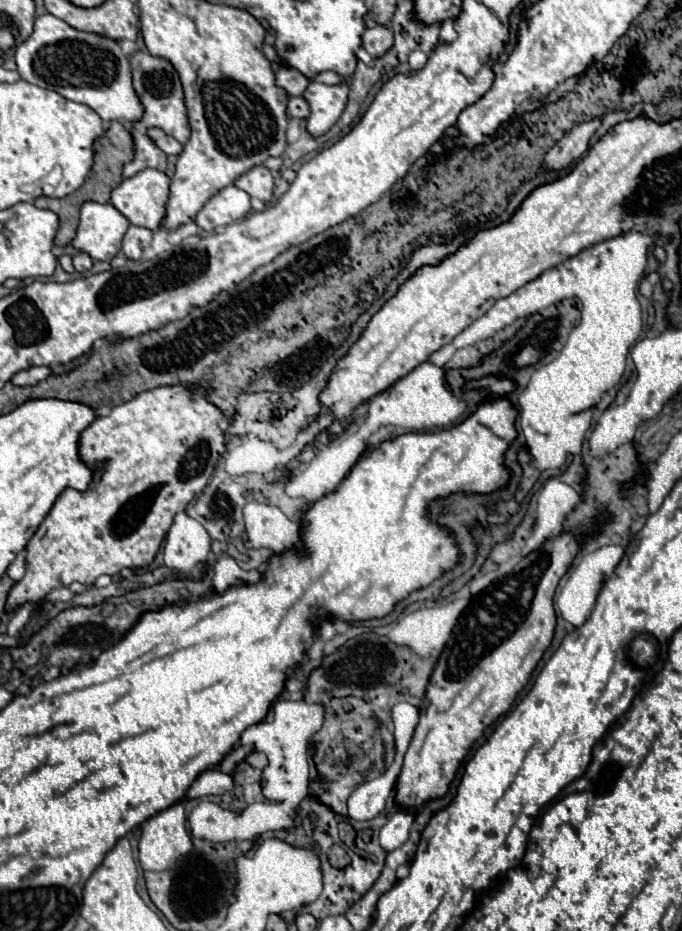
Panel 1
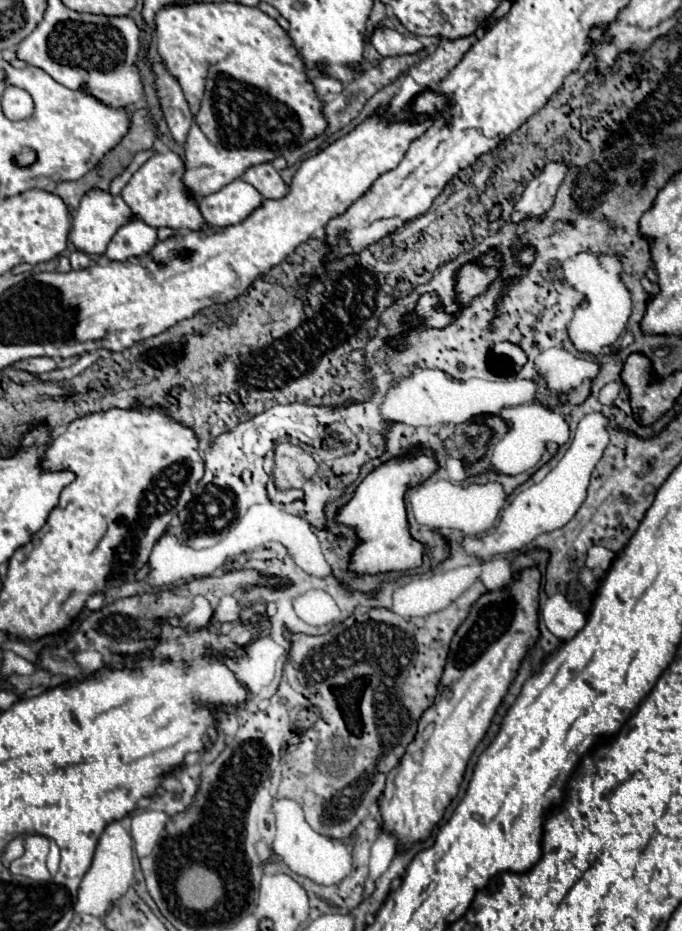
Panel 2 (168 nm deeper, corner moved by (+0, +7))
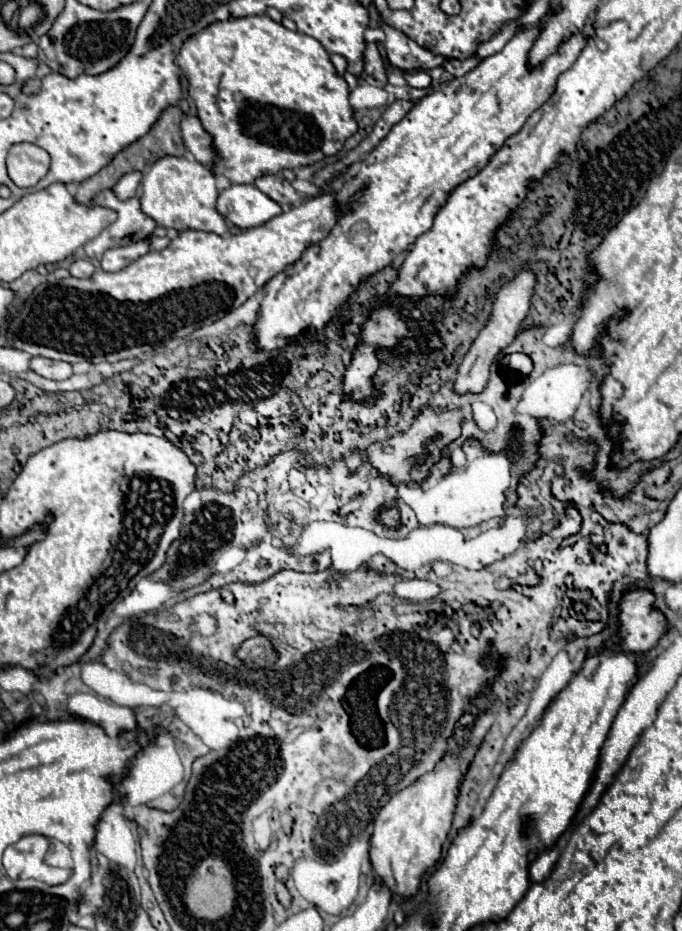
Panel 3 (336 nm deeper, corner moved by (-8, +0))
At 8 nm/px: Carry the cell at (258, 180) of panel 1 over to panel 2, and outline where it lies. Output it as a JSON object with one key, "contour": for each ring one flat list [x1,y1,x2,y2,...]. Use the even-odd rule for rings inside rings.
{"contour":[[258,164,248,168,242,180,252,184,264,198,282,198,288,194,288,186,272,164]]}

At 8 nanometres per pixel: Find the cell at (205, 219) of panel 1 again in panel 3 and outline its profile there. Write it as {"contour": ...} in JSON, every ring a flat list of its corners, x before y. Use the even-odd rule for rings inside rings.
{"contour":[[232,185,218,195,218,213,238,229,264,225,282,213,282,207,264,195,256,185]]}

